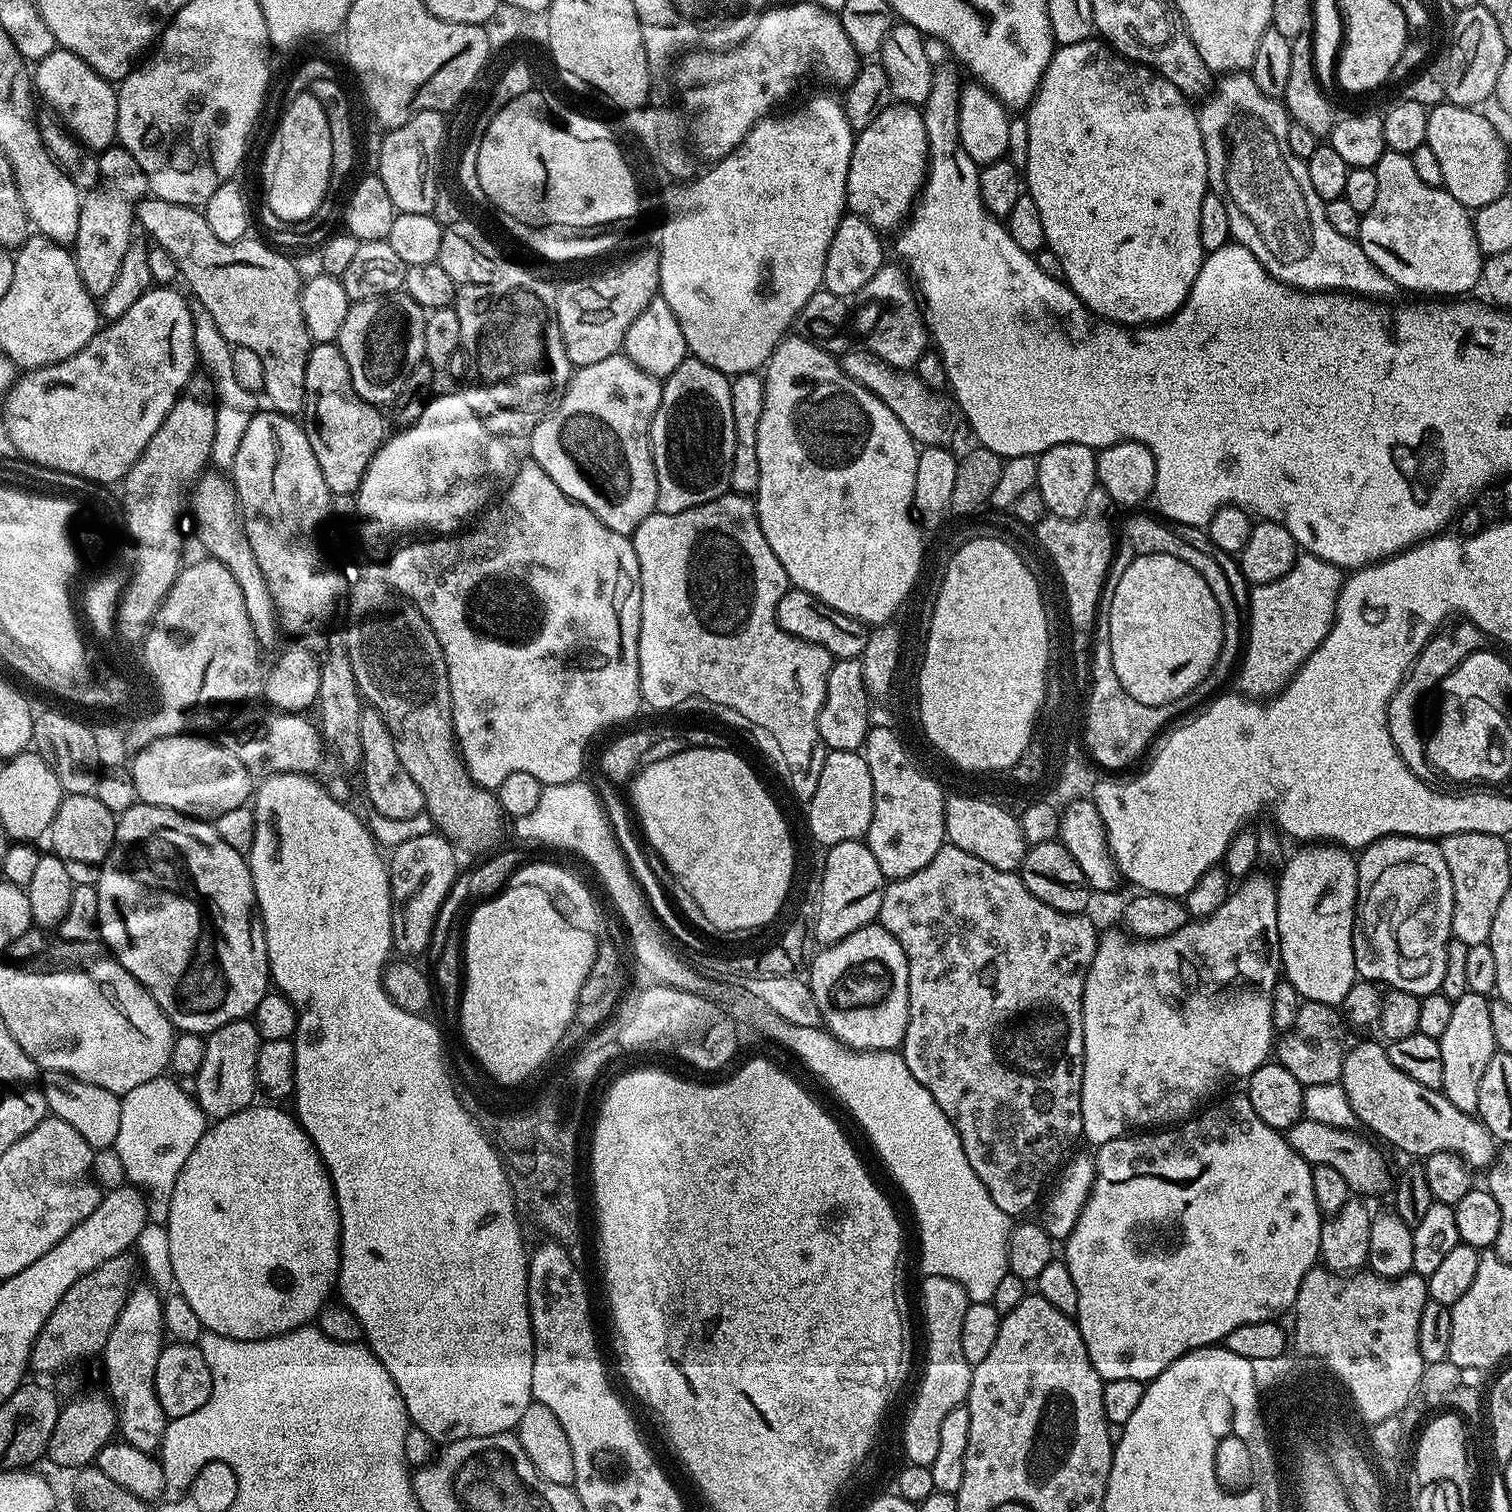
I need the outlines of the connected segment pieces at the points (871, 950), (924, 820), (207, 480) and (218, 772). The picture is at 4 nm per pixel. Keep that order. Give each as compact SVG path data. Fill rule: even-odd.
M873 922L867 924L864 928L854 930L854 934L842 938L837 944L821 947L810 960L810 971L807 973L806 980L812 989L812 997L820 1011L823 1027L831 1033L834 1039L839 1040L845 1048L852 1048L858 1052L890 1052L899 1049L903 1045L906 1026L908 1025L908 959L899 942L879 922Z
M878 726L869 727L862 754L870 766L870 782L874 786L874 810L866 837L868 849L885 881L910 878L910 874L925 868L946 843L940 793L908 764L893 735Z
M211 474L205 475L194 485L194 499L190 504L190 512L196 515L196 536L205 548L207 555L213 560L222 562L230 574L234 574L234 582L242 590L242 602L246 602L246 614L250 618L250 626L256 635L261 649L268 650L279 642L282 627L278 619L276 602L266 584L266 578L258 566L258 558L254 558L254 550L250 550L250 538L244 533L244 522L240 519L240 506L236 503L236 489L231 481L222 481Z
M200 734L158 738L131 757L130 771L141 804L169 808L183 816L209 822L226 810L245 807L254 796L254 778L223 743L203 740Z

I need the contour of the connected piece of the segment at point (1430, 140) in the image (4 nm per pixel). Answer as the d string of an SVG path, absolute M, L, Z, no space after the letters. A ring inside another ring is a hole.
M1447 102L1435 105L1426 122L1426 142L1438 157L1444 179L1442 187L1454 194L1464 208L1481 208L1509 191L1508 152L1504 149L1504 140L1475 107Z

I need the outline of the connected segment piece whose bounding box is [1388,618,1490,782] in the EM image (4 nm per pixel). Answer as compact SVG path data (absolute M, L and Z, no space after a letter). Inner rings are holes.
M1460 618L1457 624L1448 622L1439 630L1433 632L1432 637L1426 642L1426 646L1416 655L1404 681L1396 687L1396 692L1388 699L1388 729L1390 730L1390 742L1394 742L1394 750L1398 750L1398 756L1402 762L1414 774L1414 778L1425 782L1431 781L1434 769L1428 762L1428 749L1426 736L1420 733L1420 707L1428 695L1435 693L1440 683L1449 676L1463 662L1467 656L1473 656L1475 652L1485 651L1489 647L1490 637L1478 625L1473 624L1467 618Z

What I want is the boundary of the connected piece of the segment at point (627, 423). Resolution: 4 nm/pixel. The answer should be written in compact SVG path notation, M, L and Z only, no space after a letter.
M623 354L602 358L602 362L594 362L585 368L576 368L573 371L571 380L568 381L568 389L556 401L548 415L540 419L538 426L534 426L534 430L530 434L530 441L532 440L531 459L538 466L542 466L542 470L546 470L546 474L550 474L554 486L558 486L558 490L562 490L562 494L566 494L571 500L577 500L582 506L586 506L601 522L606 526L610 526L610 530L614 530L623 536L631 537L643 520L656 511L658 478L656 477L656 467L652 457L652 419L658 410L661 398L661 381L657 377L648 374L646 370L638 367L628 356Z

